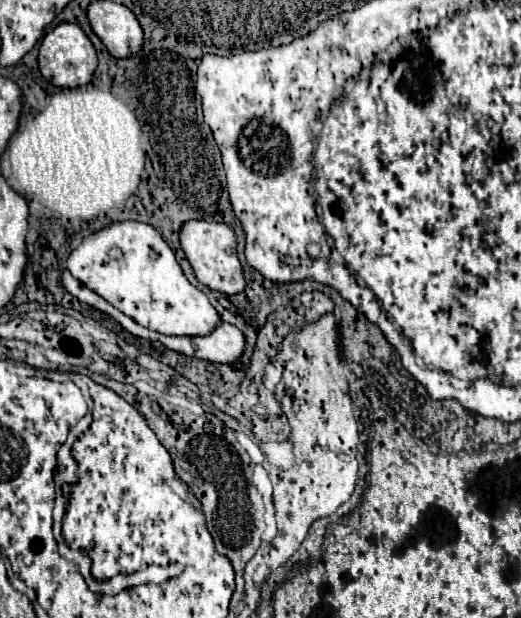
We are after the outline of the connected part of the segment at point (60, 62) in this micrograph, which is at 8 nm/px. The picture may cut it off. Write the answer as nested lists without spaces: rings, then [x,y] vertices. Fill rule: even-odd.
[[[58,24],[52,32],[48,32],[42,38],[38,64],[40,64],[42,76],[48,78],[54,86],[76,88],[76,86],[90,82],[90,78],[98,66],[98,58],[96,58],[96,50],[94,50],[90,38],[84,34],[84,30],[78,24]]]

